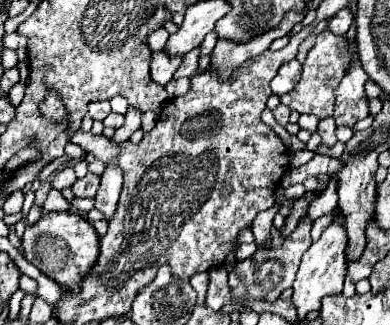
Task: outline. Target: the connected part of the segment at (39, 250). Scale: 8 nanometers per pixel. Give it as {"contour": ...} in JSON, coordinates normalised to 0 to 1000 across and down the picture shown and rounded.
{"contour":[[[110,655],[105,674],[85,698],[69,698],[59,723],[59,791],[110,846],[136,858],[156,889],[203,902],[213,852],[228,846],[228,834],[244,822],[244,803],[254,797],[254,723],[203,655]]]}

